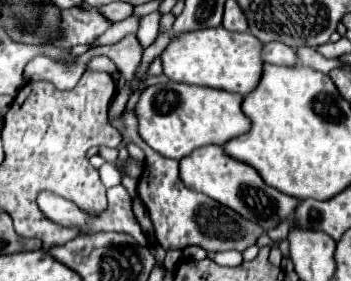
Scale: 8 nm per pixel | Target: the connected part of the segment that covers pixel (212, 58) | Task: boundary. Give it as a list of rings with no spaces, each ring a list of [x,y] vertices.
[[[223,26],[199,30],[193,34],[183,34],[179,40],[173,38],[161,54],[163,74],[173,82],[221,88],[227,92],[237,92],[247,96],[263,76],[263,42],[253,38],[249,32],[229,32]]]

